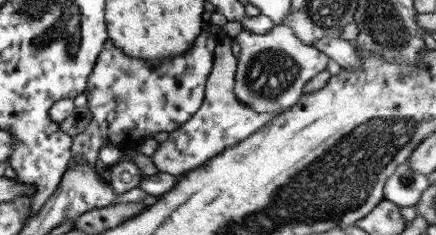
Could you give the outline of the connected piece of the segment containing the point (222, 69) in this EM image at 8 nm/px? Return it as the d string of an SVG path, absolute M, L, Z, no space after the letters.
M222 37L215 43L213 64L206 78L200 107L182 125L173 132L168 132L165 141L157 143L151 161L158 172L173 176L190 172L218 155L223 149L231 148L239 141L245 140L281 112L256 113L256 110L250 109L234 97L232 86L237 60L230 52L231 42L231 38Z

